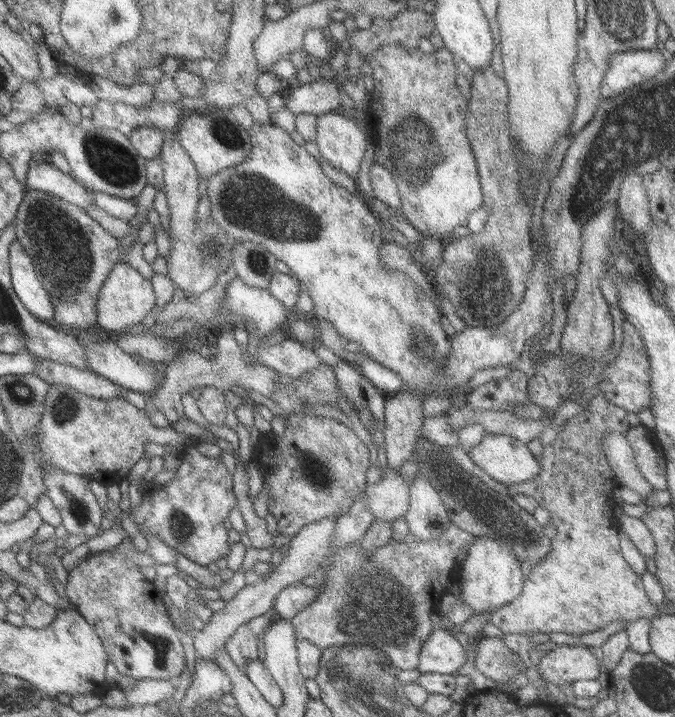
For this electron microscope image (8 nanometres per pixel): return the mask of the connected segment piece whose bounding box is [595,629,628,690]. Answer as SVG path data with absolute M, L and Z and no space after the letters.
M621 629L610 634L607 637L607 640L601 644L600 648L603 657L598 660L599 673L597 673L595 681L599 684L600 690L603 690L603 688L609 688L610 672L621 658L621 655L628 648L627 634L625 634L625 630Z

